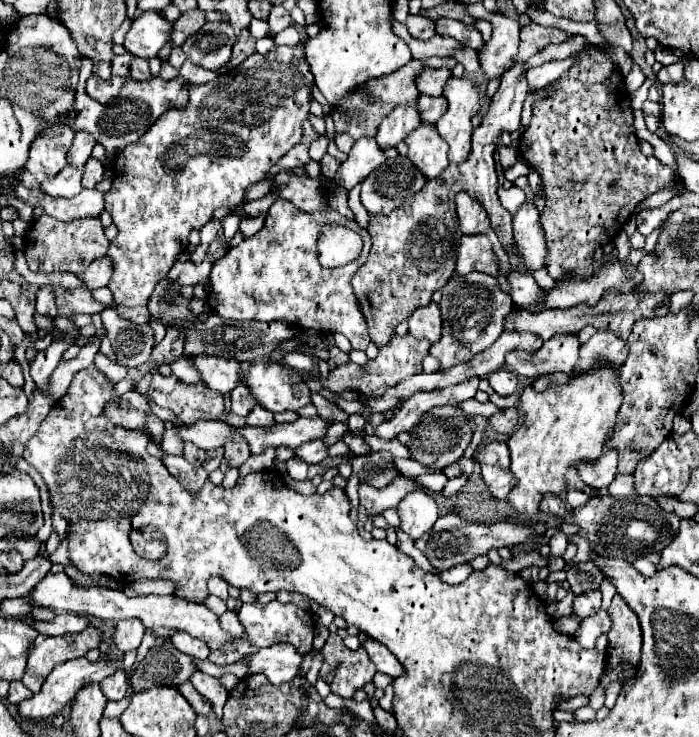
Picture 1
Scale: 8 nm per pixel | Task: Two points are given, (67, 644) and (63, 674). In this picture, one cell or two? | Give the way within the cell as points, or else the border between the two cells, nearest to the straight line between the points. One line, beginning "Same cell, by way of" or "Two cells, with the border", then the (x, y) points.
Two cells, with the border (33, 694), (41, 691), (44, 681), (54, 670), (54, 667), (64, 664), (66, 661), (86, 656)

